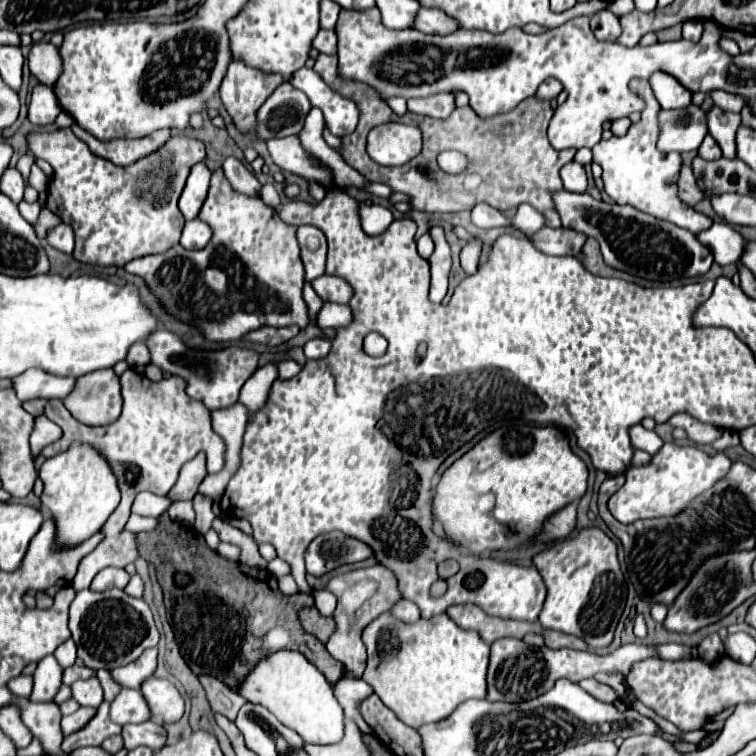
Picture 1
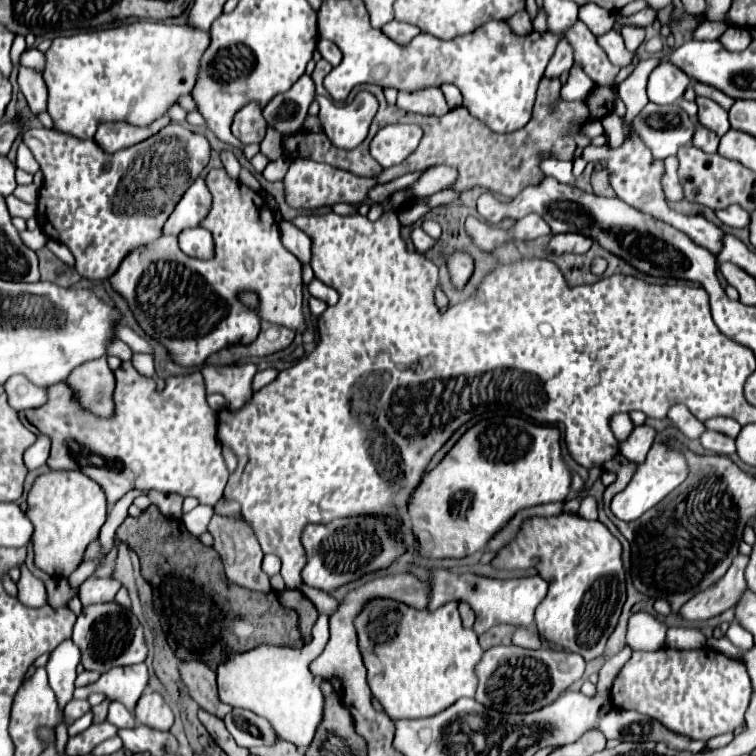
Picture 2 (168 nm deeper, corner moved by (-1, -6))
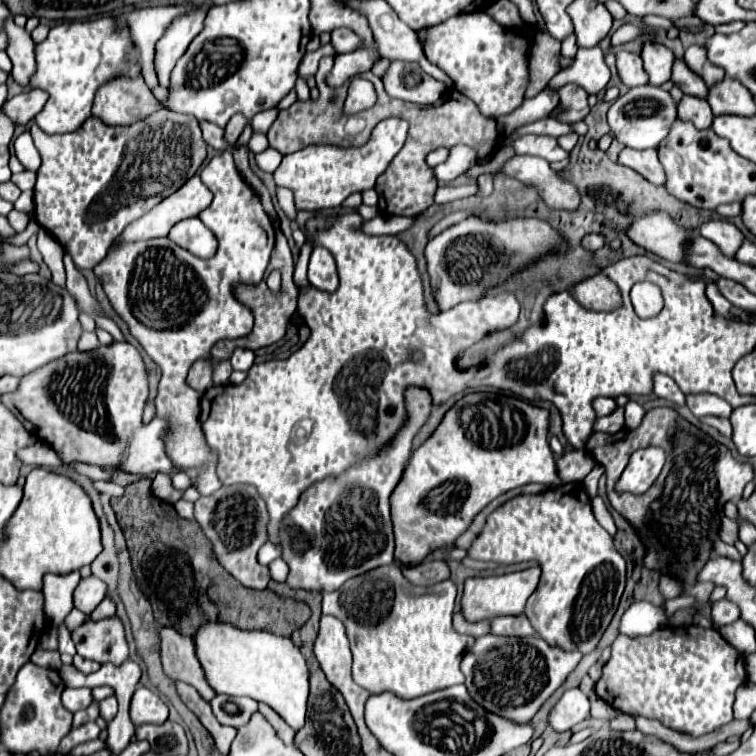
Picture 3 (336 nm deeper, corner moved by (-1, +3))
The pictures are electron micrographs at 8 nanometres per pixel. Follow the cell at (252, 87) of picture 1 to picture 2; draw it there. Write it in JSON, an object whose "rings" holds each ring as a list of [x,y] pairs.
{"rings":[[[258,101],[242,107],[232,121],[232,133],[238,137],[244,145],[250,143],[262,143],[266,135],[266,121],[262,117],[262,107]]]}

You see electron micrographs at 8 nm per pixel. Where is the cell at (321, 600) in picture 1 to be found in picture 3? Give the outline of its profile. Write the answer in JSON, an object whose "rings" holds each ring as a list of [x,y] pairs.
{"rings":[[[204,622],[194,634],[194,646],[206,682],[214,692],[250,696],[258,702],[266,702],[290,728],[302,728],[308,700],[308,668],[304,656],[290,638],[264,630],[240,630],[228,622]]]}

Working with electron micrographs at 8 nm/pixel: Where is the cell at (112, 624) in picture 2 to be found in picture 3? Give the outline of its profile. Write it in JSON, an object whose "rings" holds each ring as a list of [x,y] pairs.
{"rings":[[[116,616],[100,622],[86,620],[80,628],[72,632],[72,640],[76,644],[76,652],[82,658],[100,664],[122,664],[128,658],[124,626]]]}

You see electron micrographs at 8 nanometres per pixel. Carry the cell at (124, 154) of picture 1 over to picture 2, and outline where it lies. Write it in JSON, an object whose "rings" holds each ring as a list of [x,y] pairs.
{"rings":[[[162,117],[148,127],[134,127],[134,125],[128,125],[128,123],[104,123],[104,125],[98,127],[94,141],[106,153],[118,153],[126,147],[140,143],[142,139],[148,139],[150,135],[156,135],[168,123],[170,123],[170,117]]]}

